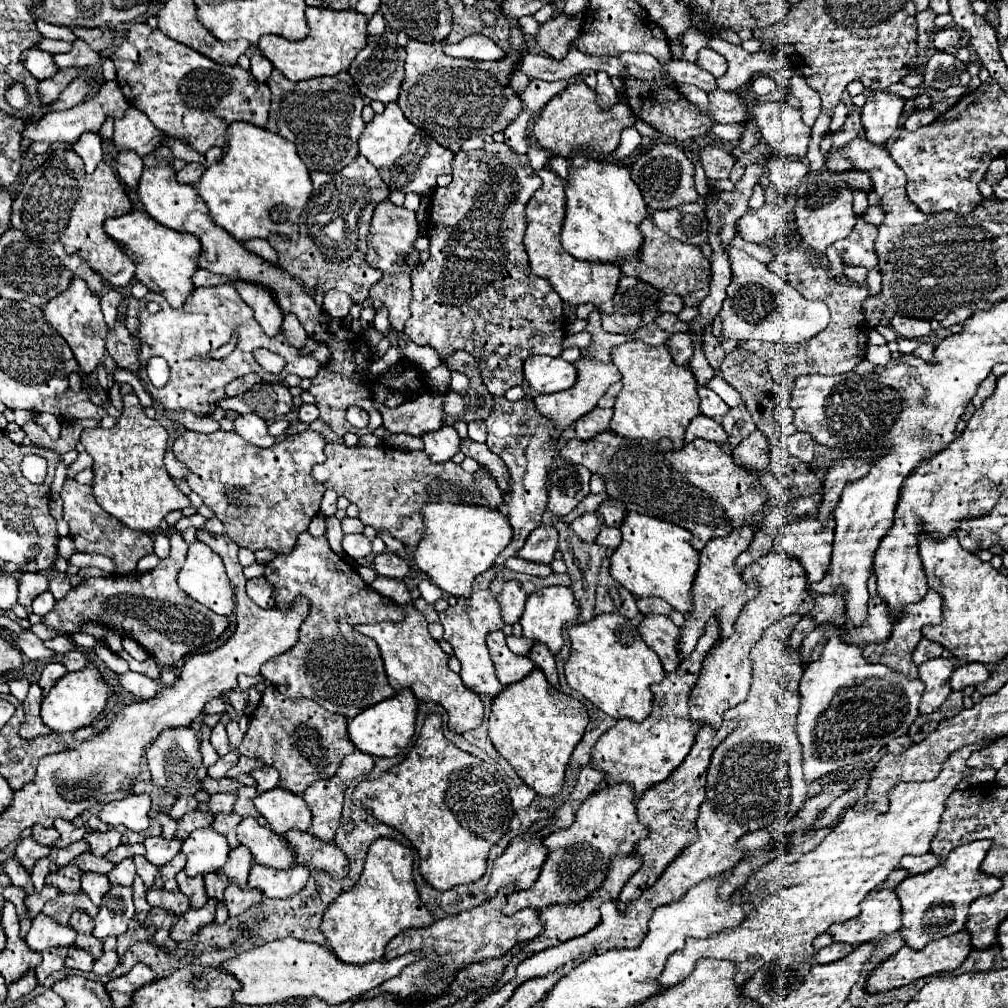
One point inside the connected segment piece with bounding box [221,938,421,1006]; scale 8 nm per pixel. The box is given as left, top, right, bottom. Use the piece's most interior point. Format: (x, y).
(280, 970)

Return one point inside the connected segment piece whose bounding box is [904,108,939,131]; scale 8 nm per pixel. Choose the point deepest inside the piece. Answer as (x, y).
(917, 119)

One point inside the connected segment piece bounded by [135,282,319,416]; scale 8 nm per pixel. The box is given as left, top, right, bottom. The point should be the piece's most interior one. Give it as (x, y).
(208, 319)

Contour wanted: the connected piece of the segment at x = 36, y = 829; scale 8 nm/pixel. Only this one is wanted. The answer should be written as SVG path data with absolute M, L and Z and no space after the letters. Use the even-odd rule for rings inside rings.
M35 824L33 826L33 834L31 834L39 844L45 844L45 846L51 846L55 840L57 840L57 836L59 836L59 832L55 830L55 828L43 828L41 824Z

